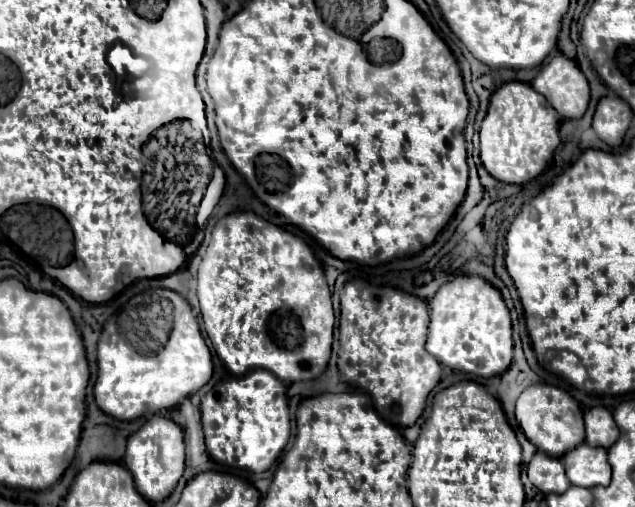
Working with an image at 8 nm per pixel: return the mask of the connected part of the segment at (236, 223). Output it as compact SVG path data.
M238 212L220 218L198 268L198 300L204 330L216 354L234 376L242 377L254 368L264 368L282 382L298 382L314 380L326 370L334 336L330 290L322 264L298 236L274 226L254 212Z

